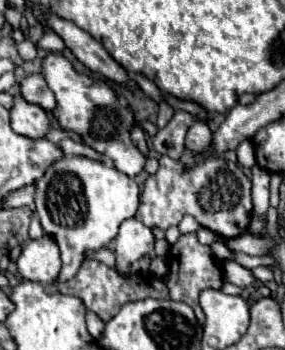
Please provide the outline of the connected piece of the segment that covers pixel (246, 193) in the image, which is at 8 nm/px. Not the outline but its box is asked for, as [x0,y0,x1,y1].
[135,156,251,240]

